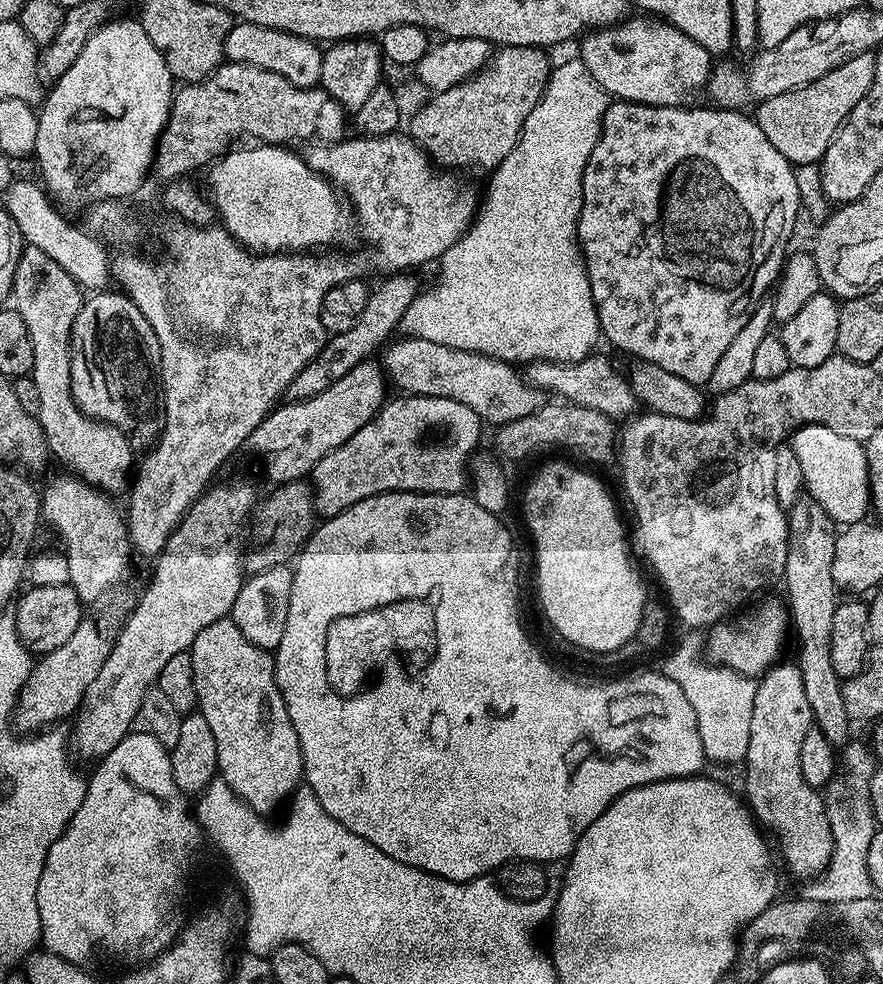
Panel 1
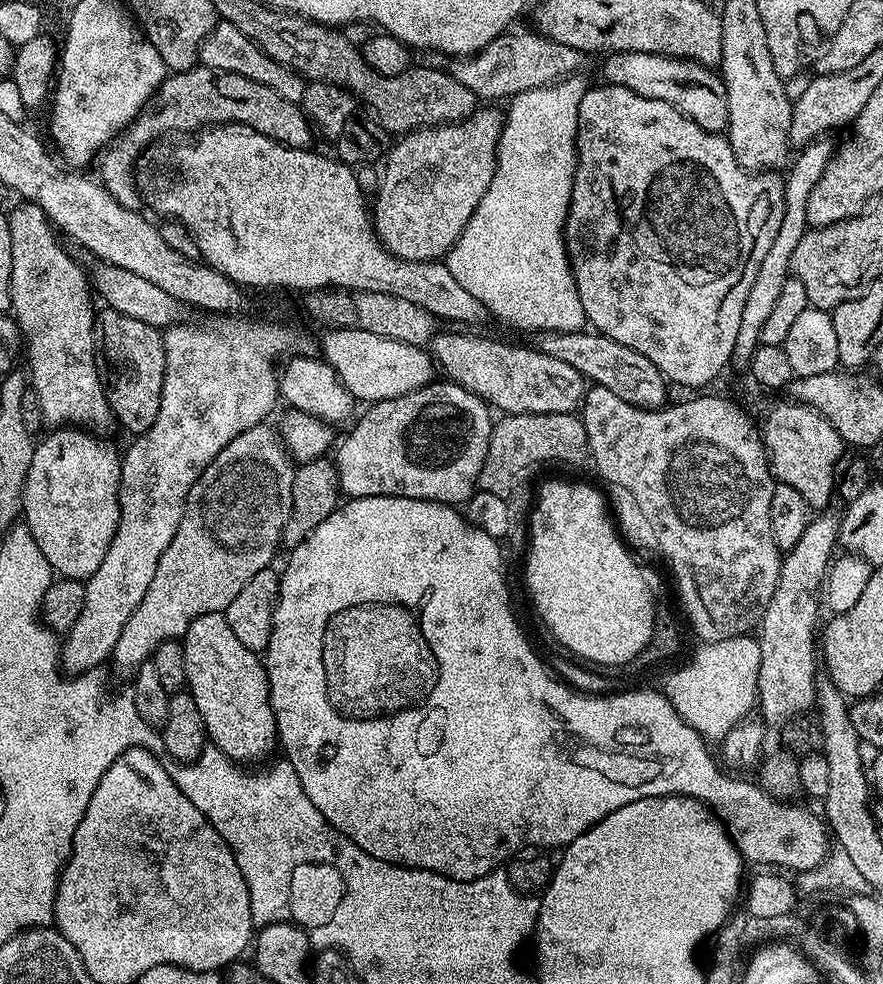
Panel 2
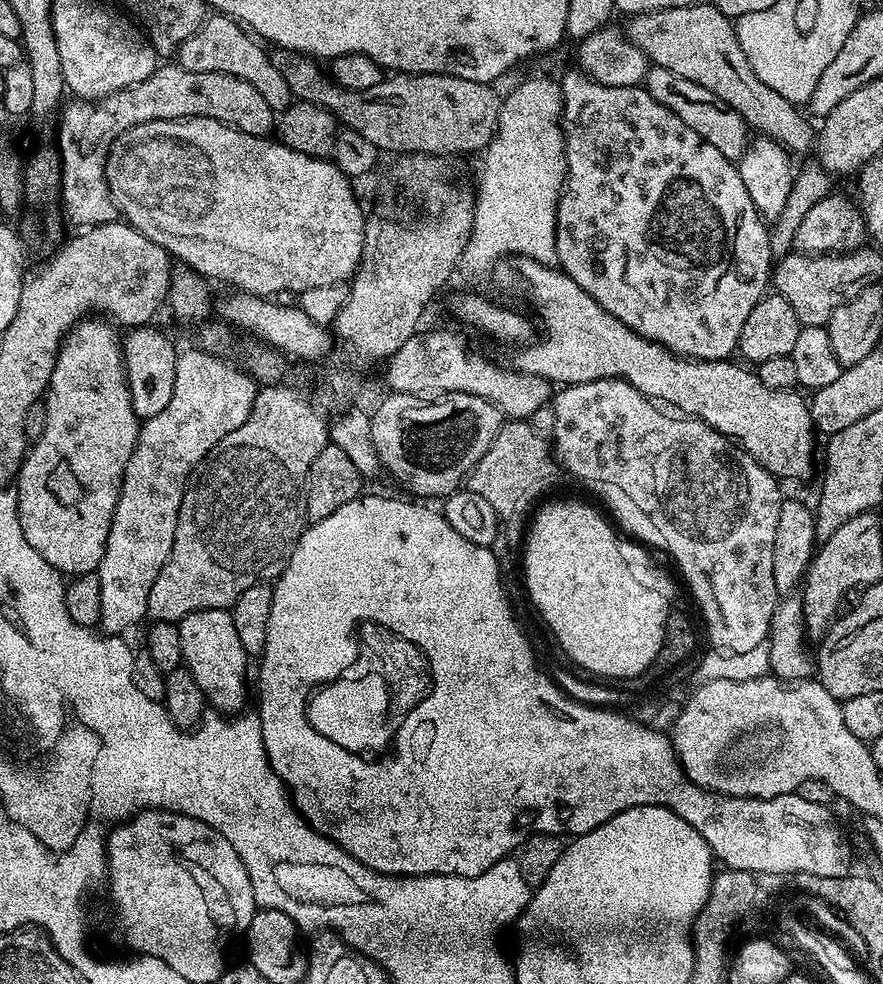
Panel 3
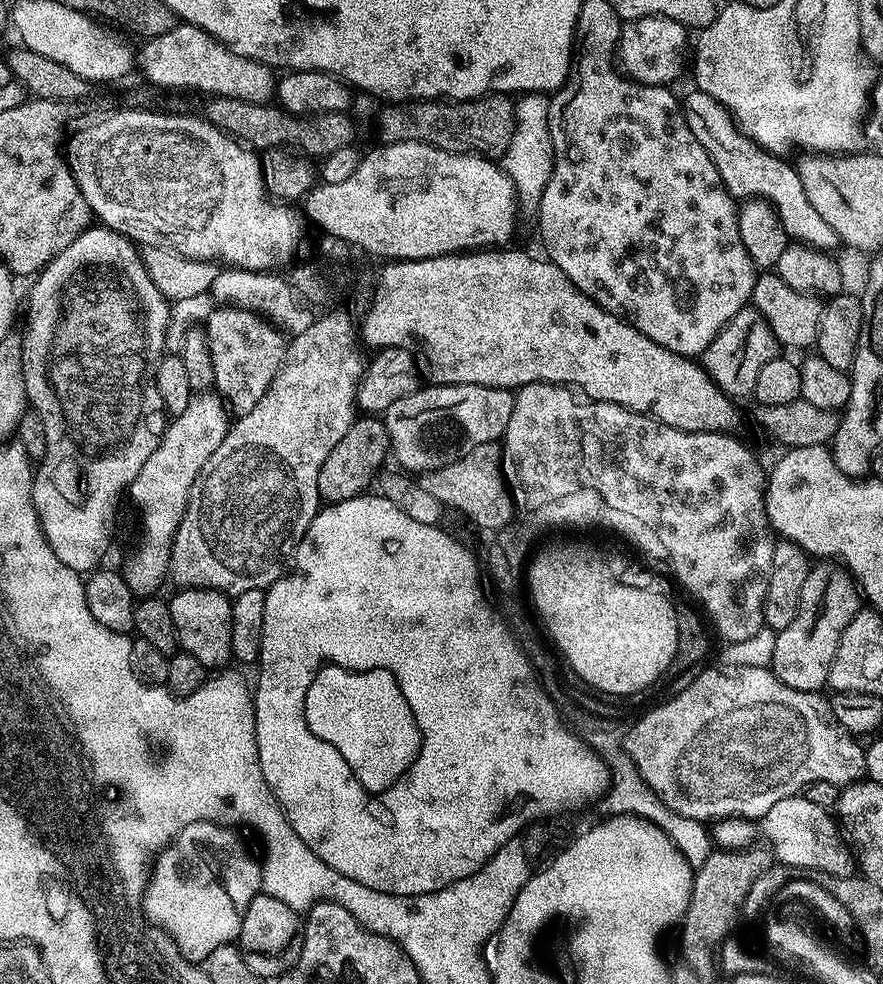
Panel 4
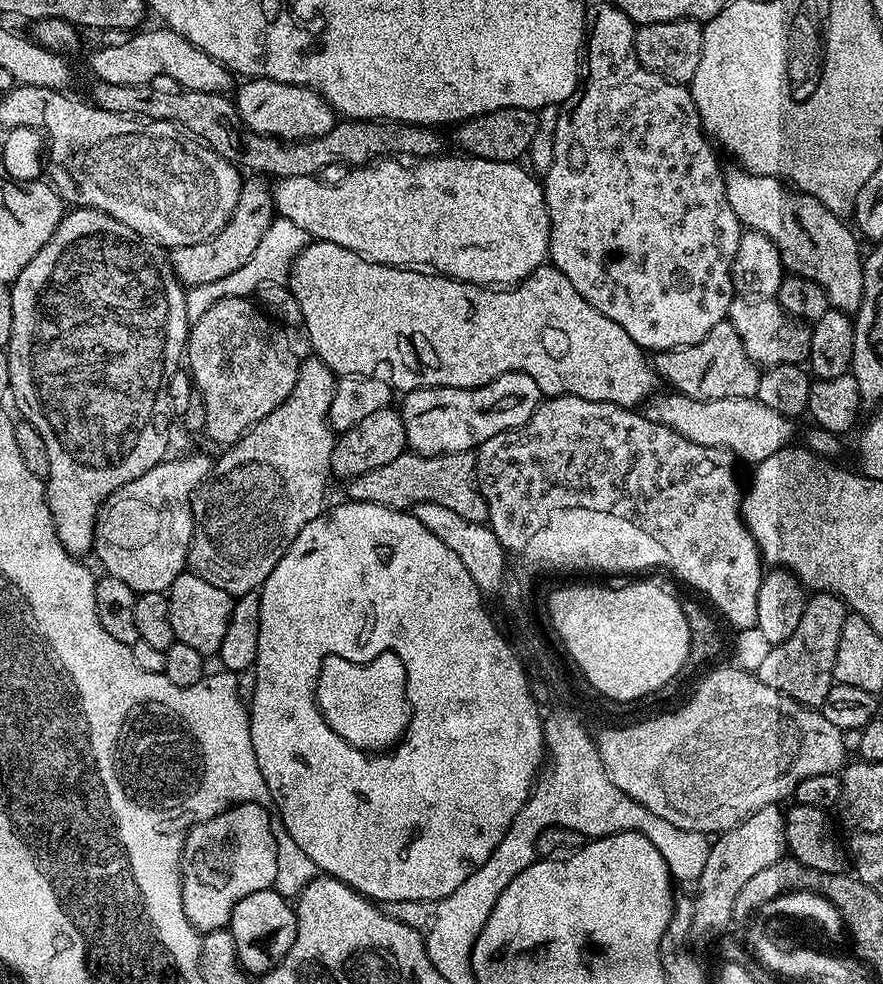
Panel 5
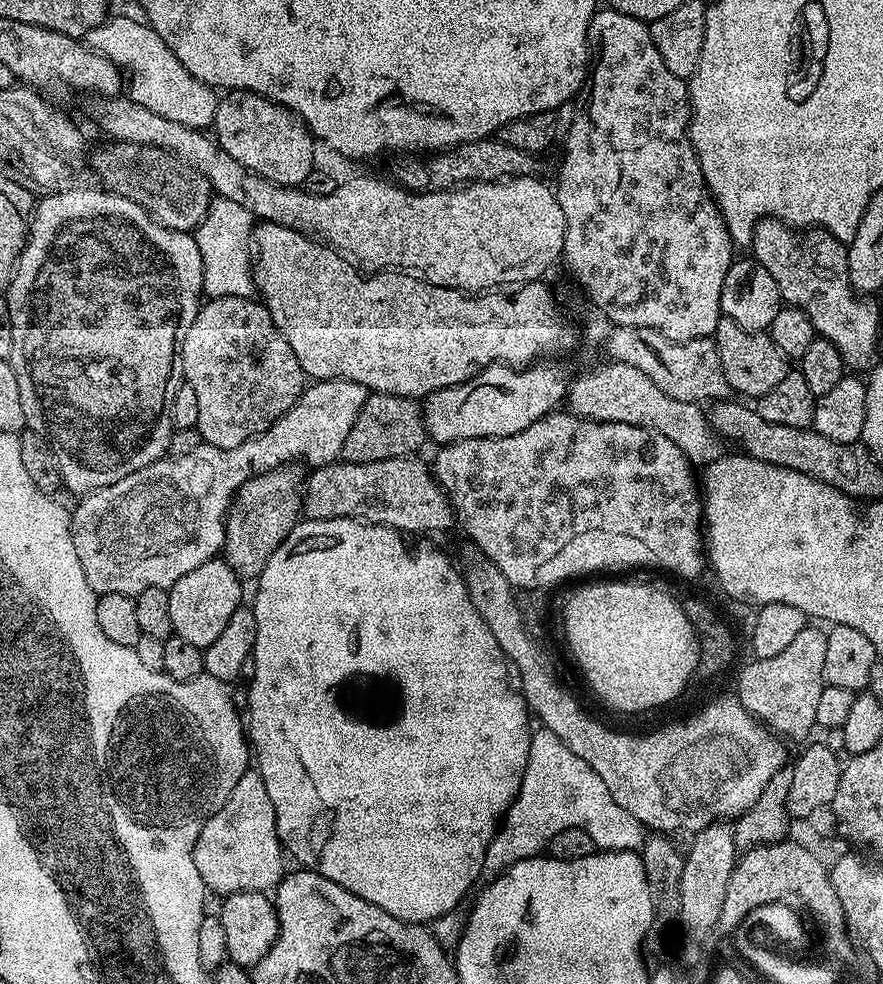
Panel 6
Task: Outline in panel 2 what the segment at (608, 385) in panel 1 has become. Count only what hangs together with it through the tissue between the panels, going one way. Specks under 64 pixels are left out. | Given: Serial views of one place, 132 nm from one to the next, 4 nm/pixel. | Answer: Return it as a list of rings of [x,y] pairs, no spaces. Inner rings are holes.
[[[467,331],[444,332],[433,335],[430,341],[432,359],[445,372],[447,379],[458,382],[466,391],[472,392],[487,402],[493,409],[501,408],[501,413],[509,416],[518,414],[562,414],[575,413],[584,403],[586,381],[582,373],[574,370],[574,366],[562,362],[559,358],[550,358],[550,354],[542,354],[535,347],[519,348],[516,344],[503,344],[500,340],[487,340],[484,336],[467,336]]]

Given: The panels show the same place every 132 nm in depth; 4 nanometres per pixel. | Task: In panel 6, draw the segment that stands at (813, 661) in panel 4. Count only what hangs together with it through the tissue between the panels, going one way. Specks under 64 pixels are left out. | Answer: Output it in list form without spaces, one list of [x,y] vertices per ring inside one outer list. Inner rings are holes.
[[[816,626],[804,627],[802,634],[797,634],[786,645],[786,650],[782,650],[782,654],[774,654],[774,658],[762,660],[749,659],[749,664],[741,670],[740,677],[736,680],[734,695],[740,701],[740,705],[780,738],[789,736],[792,740],[800,740],[811,728],[817,727],[818,702],[822,699],[822,690],[825,686],[826,635],[823,631],[819,632],[812,627]]]

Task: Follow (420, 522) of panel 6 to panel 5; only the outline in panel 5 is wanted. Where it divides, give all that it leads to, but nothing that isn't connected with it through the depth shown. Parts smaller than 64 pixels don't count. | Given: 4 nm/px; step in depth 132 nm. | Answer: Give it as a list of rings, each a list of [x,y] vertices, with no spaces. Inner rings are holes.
[[[406,450],[394,462],[386,462],[386,466],[378,466],[378,470],[370,470],[361,476],[347,481],[347,499],[352,502],[381,504],[387,508],[410,510],[415,504],[436,502],[438,506],[446,506],[446,510],[454,510],[454,514],[462,514],[470,522],[485,523],[488,518],[488,504],[476,481],[476,454],[471,452],[448,452],[445,456],[420,456],[417,452]]]

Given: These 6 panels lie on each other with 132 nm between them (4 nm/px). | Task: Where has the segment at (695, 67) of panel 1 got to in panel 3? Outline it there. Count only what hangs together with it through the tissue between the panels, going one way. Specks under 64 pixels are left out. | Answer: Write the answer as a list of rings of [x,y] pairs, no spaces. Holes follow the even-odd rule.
[[[655,66],[649,67],[648,71],[642,77],[642,87],[653,96],[662,106],[666,106],[690,130],[694,130],[706,142],[710,142],[726,159],[736,162],[739,161],[740,155],[750,143],[750,136],[747,136],[748,128],[744,119],[740,117],[739,112],[735,112],[718,94],[710,94],[706,86],[698,86],[698,82],[690,82],[690,78],[681,78],[680,75],[674,74],[674,70],[666,70]]]

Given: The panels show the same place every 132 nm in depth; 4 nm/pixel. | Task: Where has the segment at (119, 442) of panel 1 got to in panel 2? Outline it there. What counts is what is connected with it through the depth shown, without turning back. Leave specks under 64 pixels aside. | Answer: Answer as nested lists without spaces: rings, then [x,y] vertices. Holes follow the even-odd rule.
[[[27,202],[17,203],[16,209],[8,212],[8,225],[10,226],[10,258],[12,259],[12,273],[10,274],[10,294],[12,295],[11,311],[14,313],[16,323],[20,325],[23,335],[26,337],[26,360],[32,367],[30,371],[30,386],[38,394],[42,402],[42,414],[44,423],[48,426],[92,426],[88,424],[97,424],[104,428],[108,423],[113,423],[112,408],[108,405],[108,397],[104,391],[104,381],[102,373],[98,367],[98,336],[94,331],[94,312],[92,316],[91,300],[94,300],[93,293],[90,291],[90,280],[84,277],[84,272],[80,269],[80,264],[60,245],[61,237],[51,220],[37,204]]]

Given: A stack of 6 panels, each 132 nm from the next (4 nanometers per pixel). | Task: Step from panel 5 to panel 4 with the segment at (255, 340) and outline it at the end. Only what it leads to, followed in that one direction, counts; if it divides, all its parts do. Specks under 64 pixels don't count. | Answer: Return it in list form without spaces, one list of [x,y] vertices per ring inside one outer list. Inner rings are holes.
[[[213,307],[206,321],[210,362],[214,362],[214,388],[236,416],[258,406],[262,394],[284,361],[285,337],[263,316],[236,308]]]

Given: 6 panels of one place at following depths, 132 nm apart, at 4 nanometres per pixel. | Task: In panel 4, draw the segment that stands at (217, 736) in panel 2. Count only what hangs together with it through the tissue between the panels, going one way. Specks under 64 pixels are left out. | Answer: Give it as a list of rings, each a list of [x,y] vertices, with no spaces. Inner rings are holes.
[[[182,588],[175,593],[176,597],[168,600],[170,618],[174,618],[174,630],[179,651],[190,654],[202,662],[205,670],[220,670],[224,663],[232,660],[232,602],[223,592],[213,588]]]

